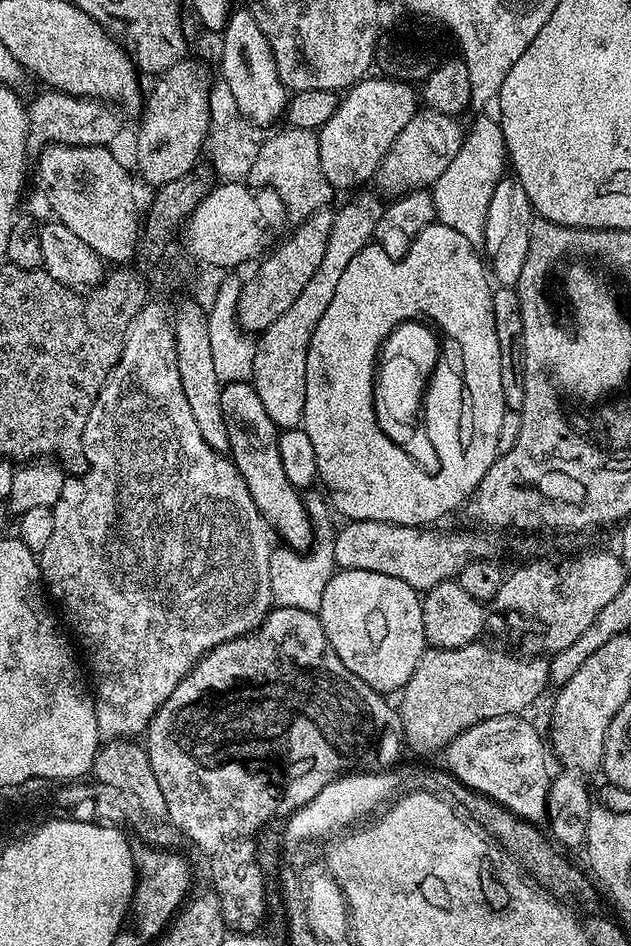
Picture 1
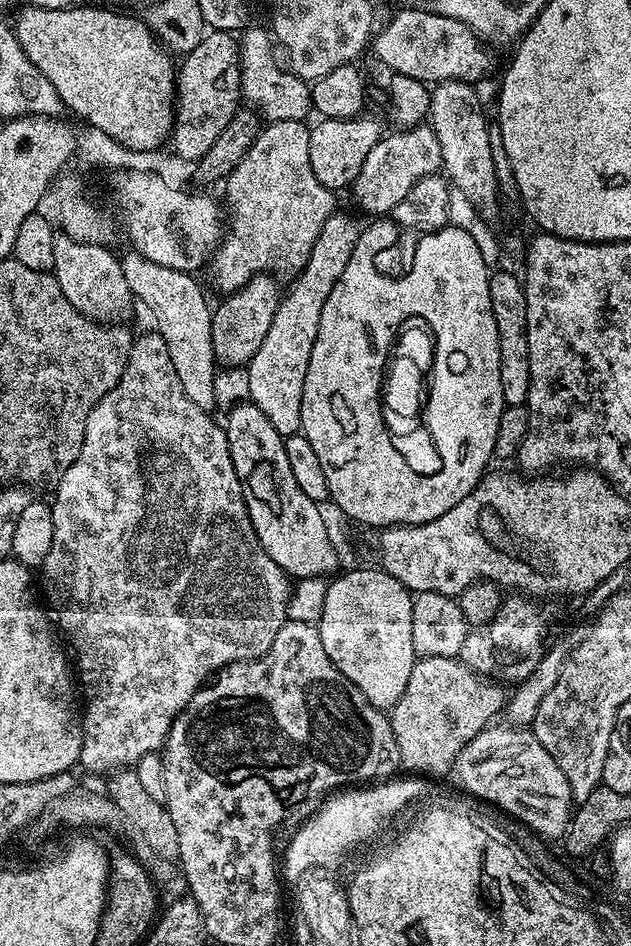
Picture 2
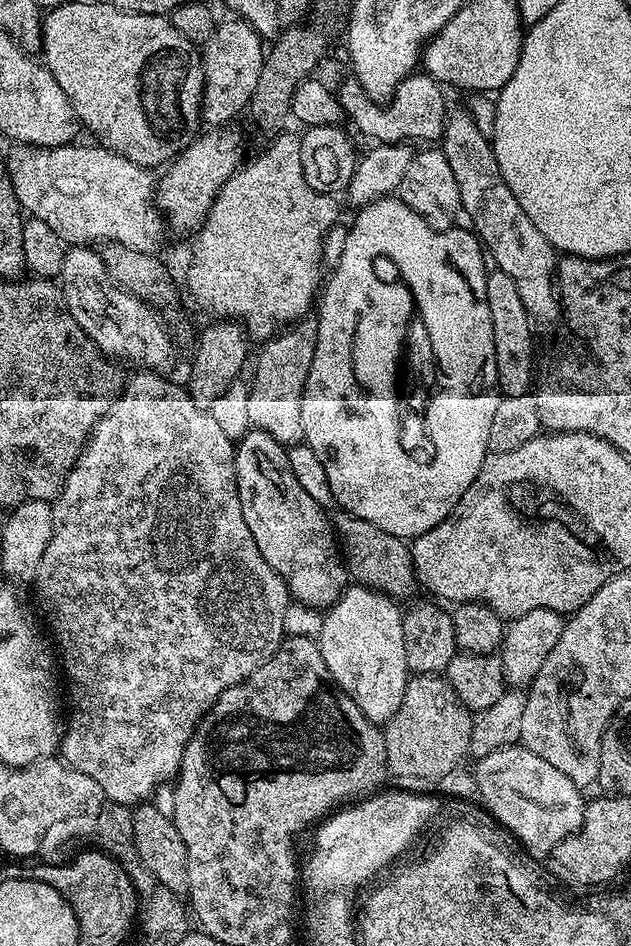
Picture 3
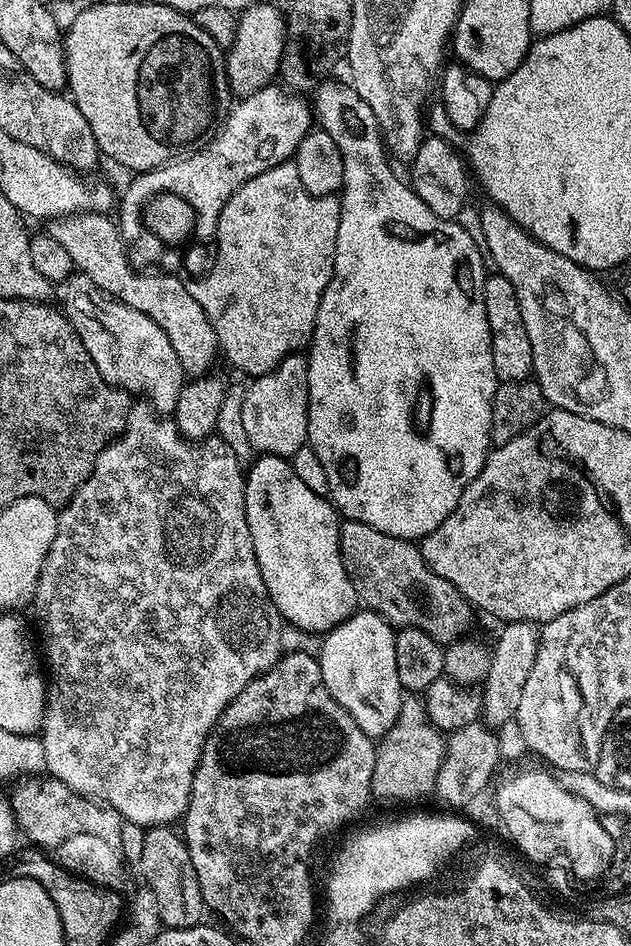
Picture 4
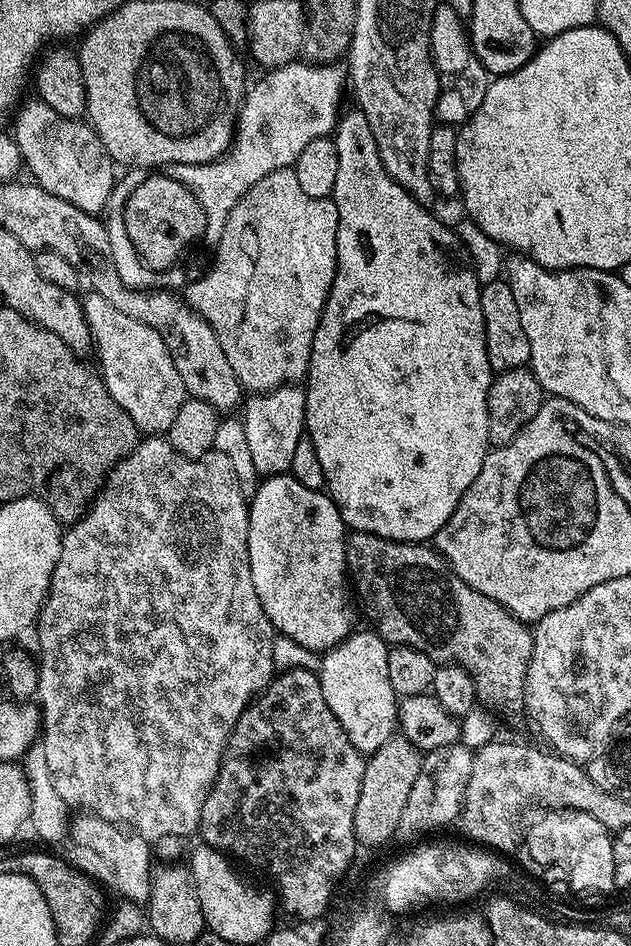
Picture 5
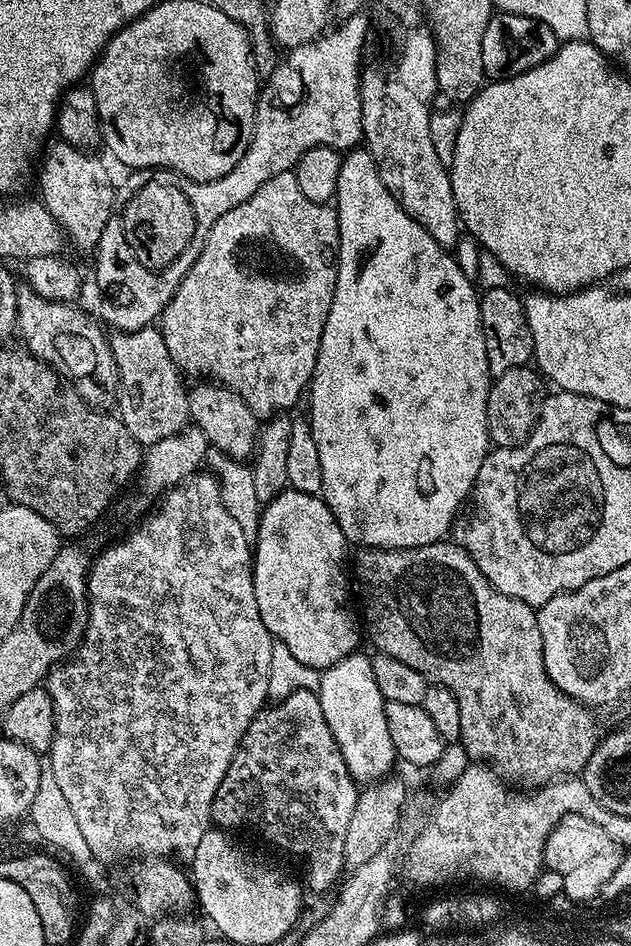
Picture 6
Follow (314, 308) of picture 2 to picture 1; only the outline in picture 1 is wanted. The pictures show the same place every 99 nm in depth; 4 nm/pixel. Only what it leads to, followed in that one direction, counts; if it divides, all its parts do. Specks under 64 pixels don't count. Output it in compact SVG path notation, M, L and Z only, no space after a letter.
M368 190L349 195L352 197L348 204L335 209L334 226L330 226L330 242L326 242L326 255L322 257L318 270L314 270L302 294L294 298L290 310L286 310L286 314L282 314L282 318L275 320L265 332L259 333L255 341L254 370L250 383L258 398L262 398L262 410L270 414L270 422L274 422L277 429L297 427L304 419L306 354L312 331L318 326L322 314L326 314L326 306L330 306L330 301L334 299L334 289L338 287L338 278L342 278L346 266L350 266L351 260L367 244L373 243L376 227L384 213L385 201L380 201L381 197L375 191L364 191Z

